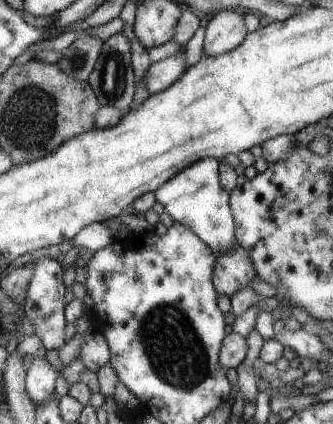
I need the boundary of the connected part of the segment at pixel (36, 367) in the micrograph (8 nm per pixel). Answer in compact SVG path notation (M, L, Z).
M33 356L26 372L25 385L34 404L42 404L55 393L55 382L59 371L42 356Z

